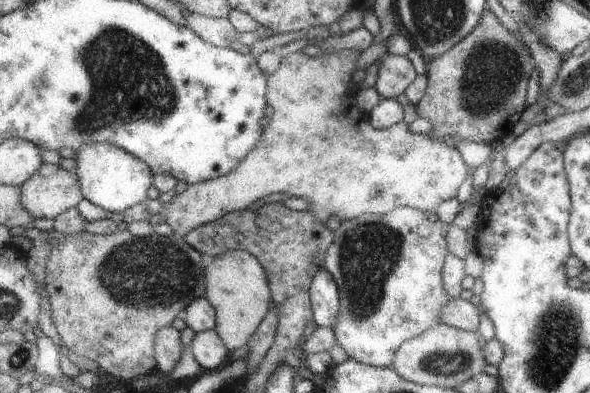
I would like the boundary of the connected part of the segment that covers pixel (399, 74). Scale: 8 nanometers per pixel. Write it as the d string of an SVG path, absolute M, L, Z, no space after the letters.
M385 53L377 63L375 90L381 99L397 99L417 78L415 68L407 56Z

